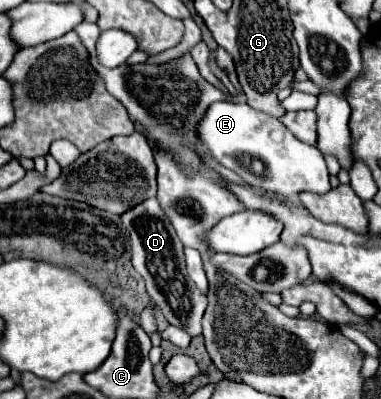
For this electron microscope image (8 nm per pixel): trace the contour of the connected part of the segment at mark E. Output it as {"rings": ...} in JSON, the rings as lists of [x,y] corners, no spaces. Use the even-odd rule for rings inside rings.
{"rings":[[[215,102],[197,124],[197,138],[219,164],[239,174],[249,186],[283,196],[295,196],[303,190],[317,194],[331,190],[323,154],[315,146],[297,140],[277,118],[253,110],[249,104]]]}

